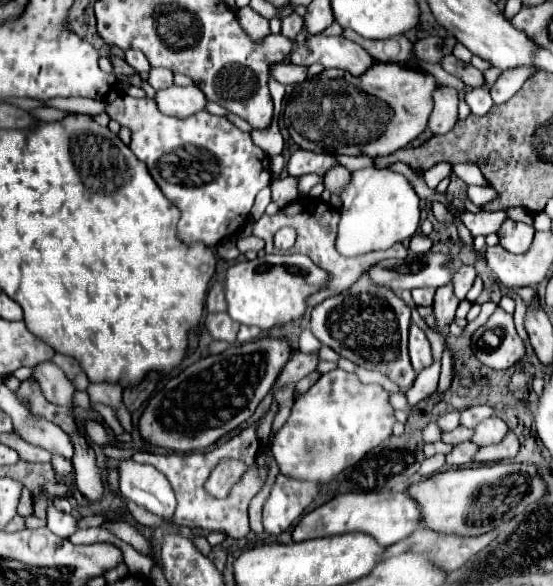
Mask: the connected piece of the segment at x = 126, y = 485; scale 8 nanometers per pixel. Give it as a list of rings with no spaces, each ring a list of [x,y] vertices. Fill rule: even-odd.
[[[123,459],[119,463],[121,493],[147,507],[151,513],[169,519],[175,511],[175,495],[167,477],[151,465],[135,463],[133,459]]]

